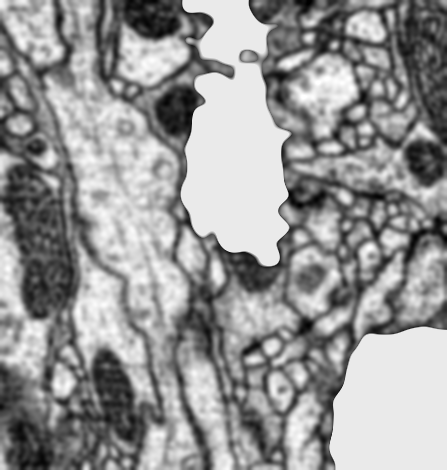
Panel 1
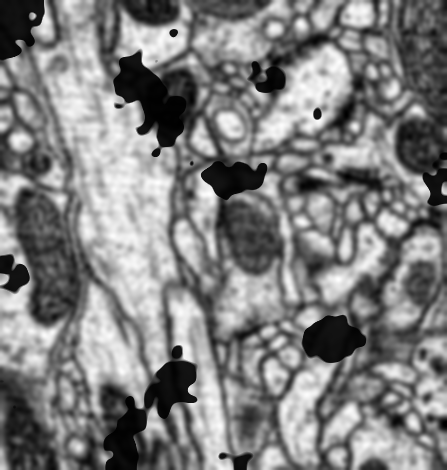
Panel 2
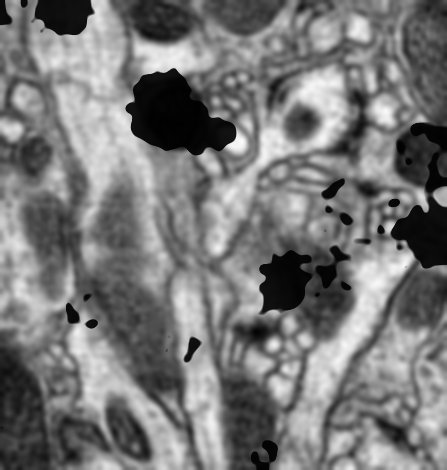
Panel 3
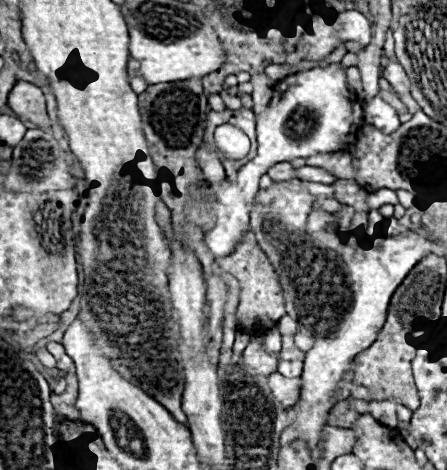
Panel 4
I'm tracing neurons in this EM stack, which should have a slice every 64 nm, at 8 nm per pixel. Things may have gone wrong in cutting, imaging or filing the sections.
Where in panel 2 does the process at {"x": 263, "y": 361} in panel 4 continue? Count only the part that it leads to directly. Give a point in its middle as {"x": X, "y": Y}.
{"x": 250, "y": 359}

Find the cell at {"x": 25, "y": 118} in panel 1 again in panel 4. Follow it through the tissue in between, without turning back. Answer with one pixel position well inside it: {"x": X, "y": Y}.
{"x": 11, "y": 131}

